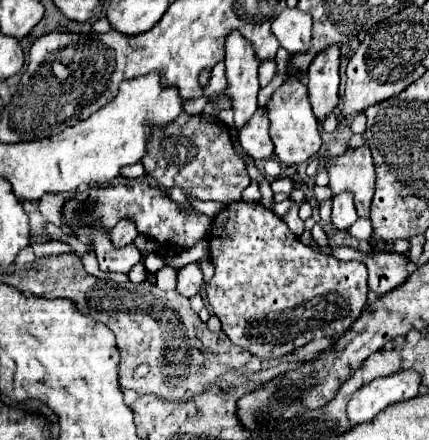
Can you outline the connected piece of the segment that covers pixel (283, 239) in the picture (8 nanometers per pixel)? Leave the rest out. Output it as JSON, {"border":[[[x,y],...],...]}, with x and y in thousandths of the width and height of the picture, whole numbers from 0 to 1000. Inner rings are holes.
{"border":[[[550,459],[517,473],[485,532],[485,559],[503,623],[480,641],[480,673],[517,732],[527,764],[559,791],[606,814],[653,814],[741,768],[797,764],[844,714],[858,668],[844,595],[797,595],[769,577],[709,559],[667,505],[601,459]]]}

